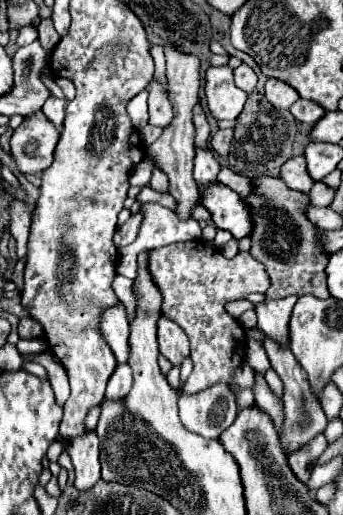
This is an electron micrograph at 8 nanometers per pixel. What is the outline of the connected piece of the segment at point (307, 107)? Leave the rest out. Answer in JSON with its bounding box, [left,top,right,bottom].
[289,99,325,127]

